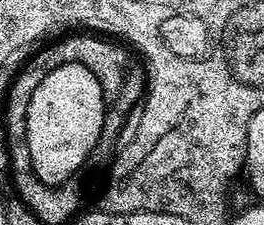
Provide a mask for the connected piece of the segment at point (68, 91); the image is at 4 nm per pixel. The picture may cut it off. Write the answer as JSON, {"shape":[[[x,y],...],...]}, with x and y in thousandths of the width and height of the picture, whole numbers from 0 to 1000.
{"shape":[[[235,284],[235,302],[205,302],[205,320],[189,320],[189,338],[174,338],[144,391],[129,391],[106,511],[91,524],[91,609],[114,640],[114,711],[129,764],[167,827],[235,827],[307,769],[318,716],[352,698],[394,564],[398,502],[402,440],[386,373],[371,373],[371,338],[356,338],[356,320],[311,284]]]}

